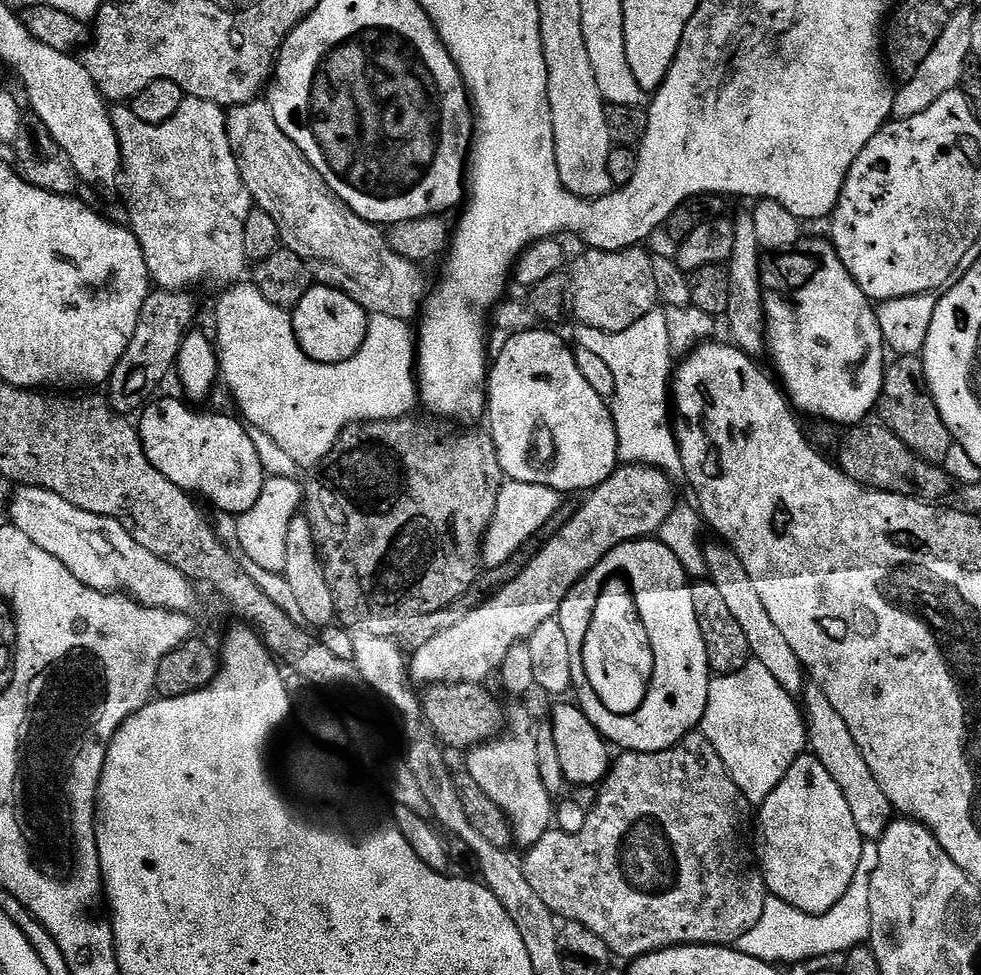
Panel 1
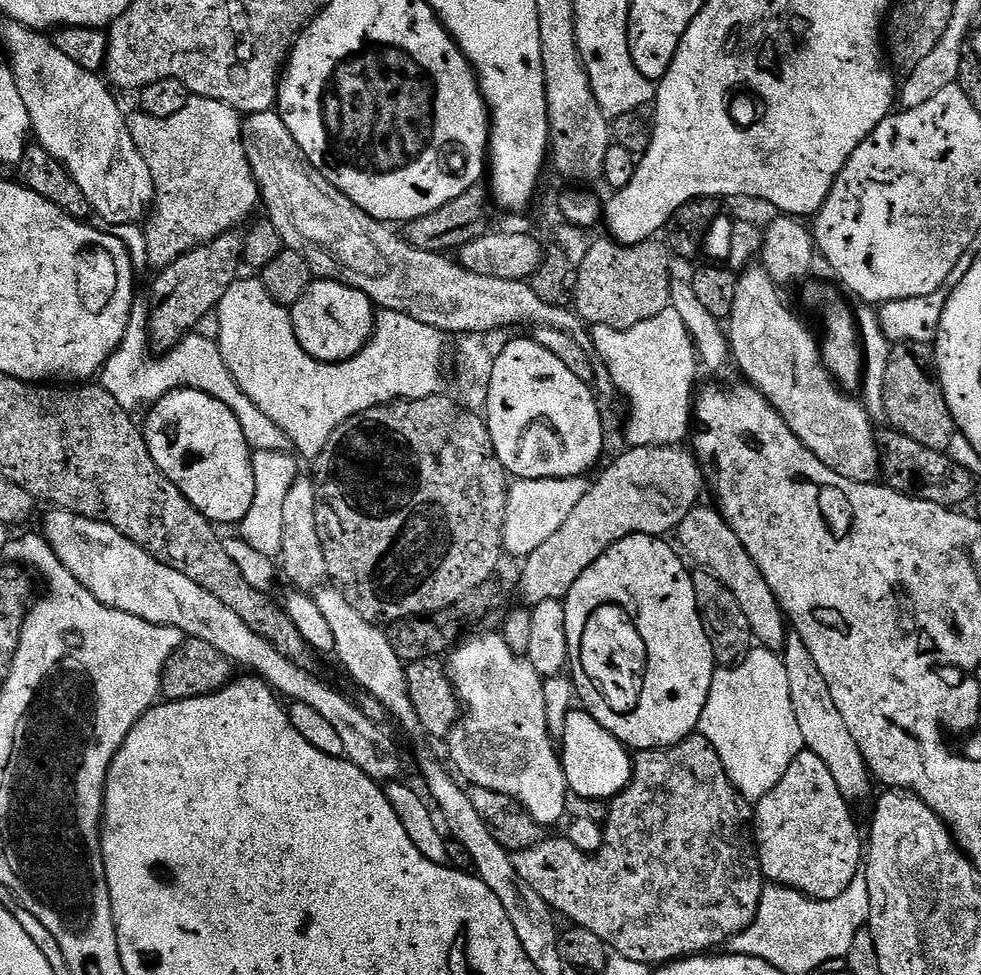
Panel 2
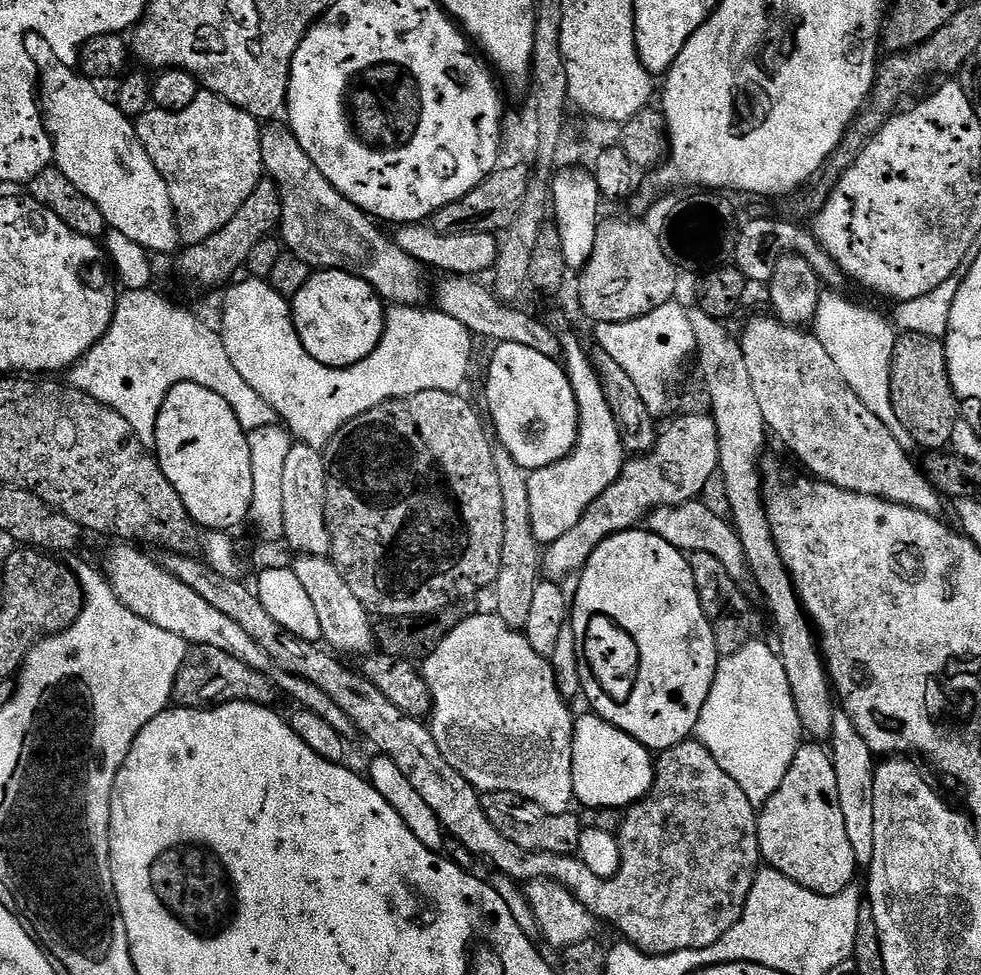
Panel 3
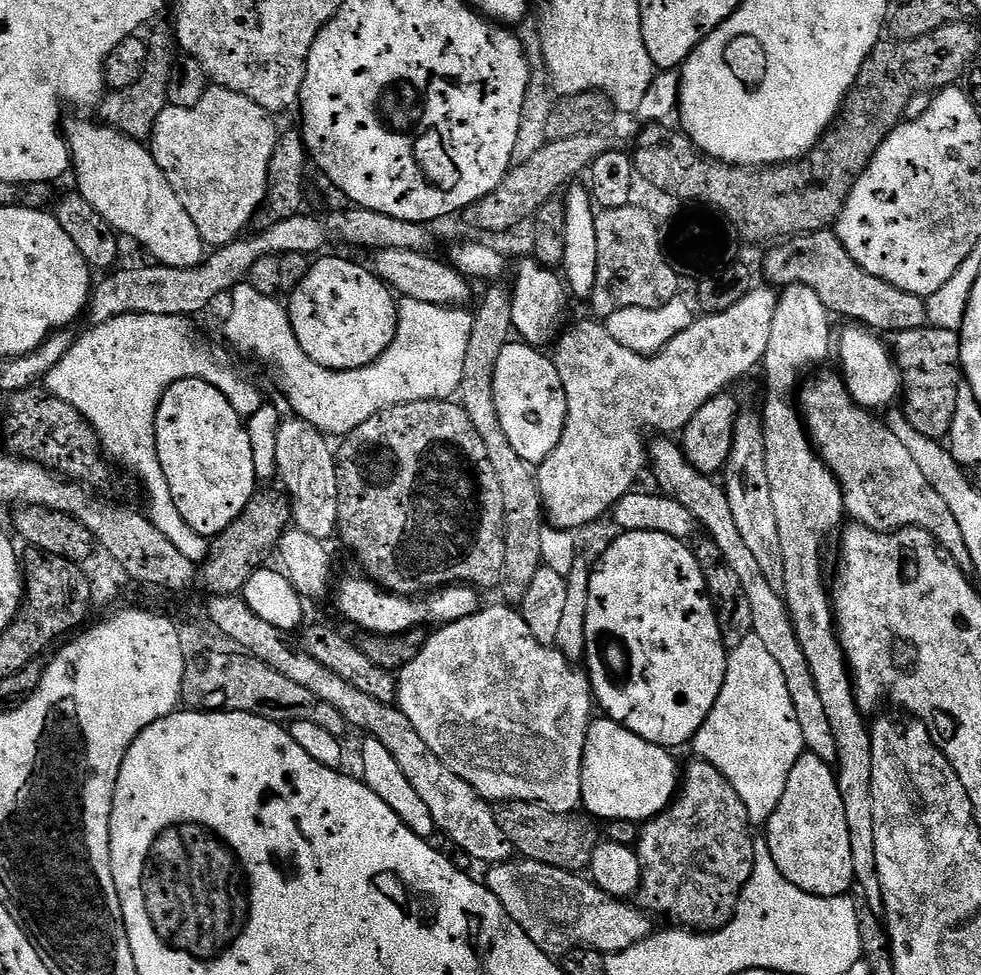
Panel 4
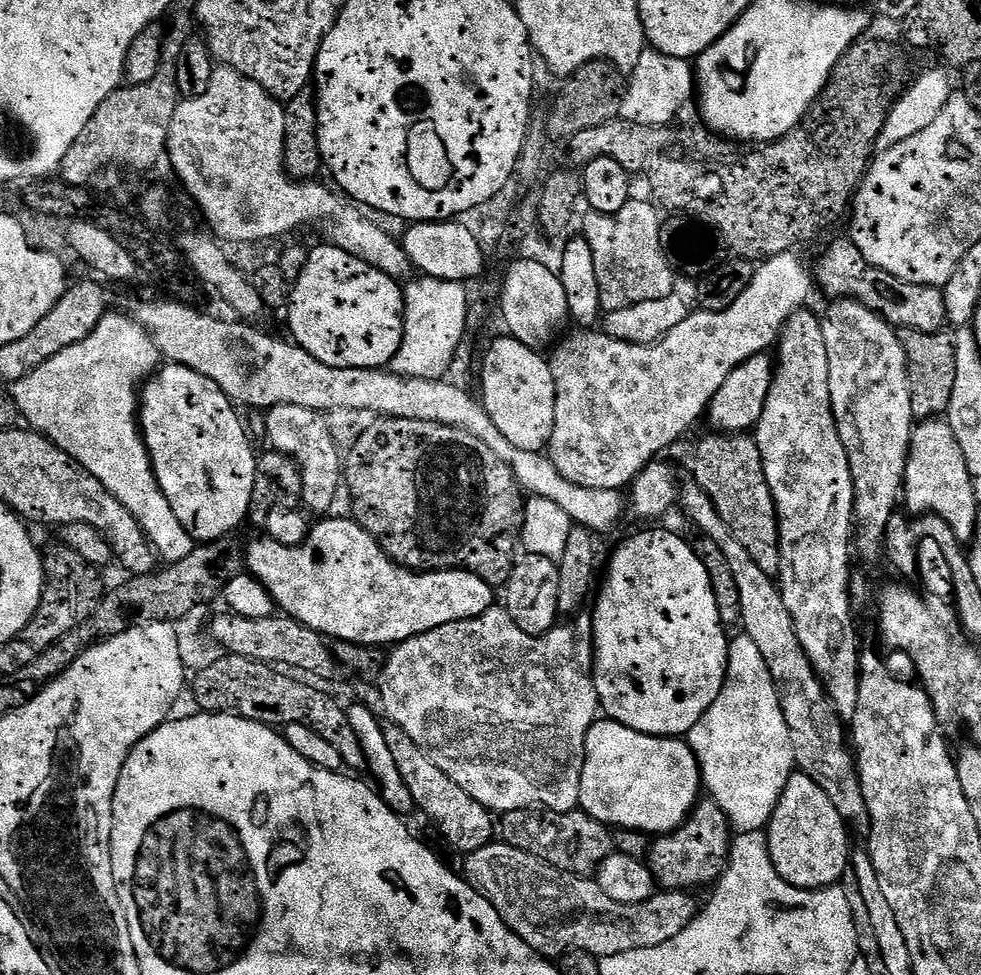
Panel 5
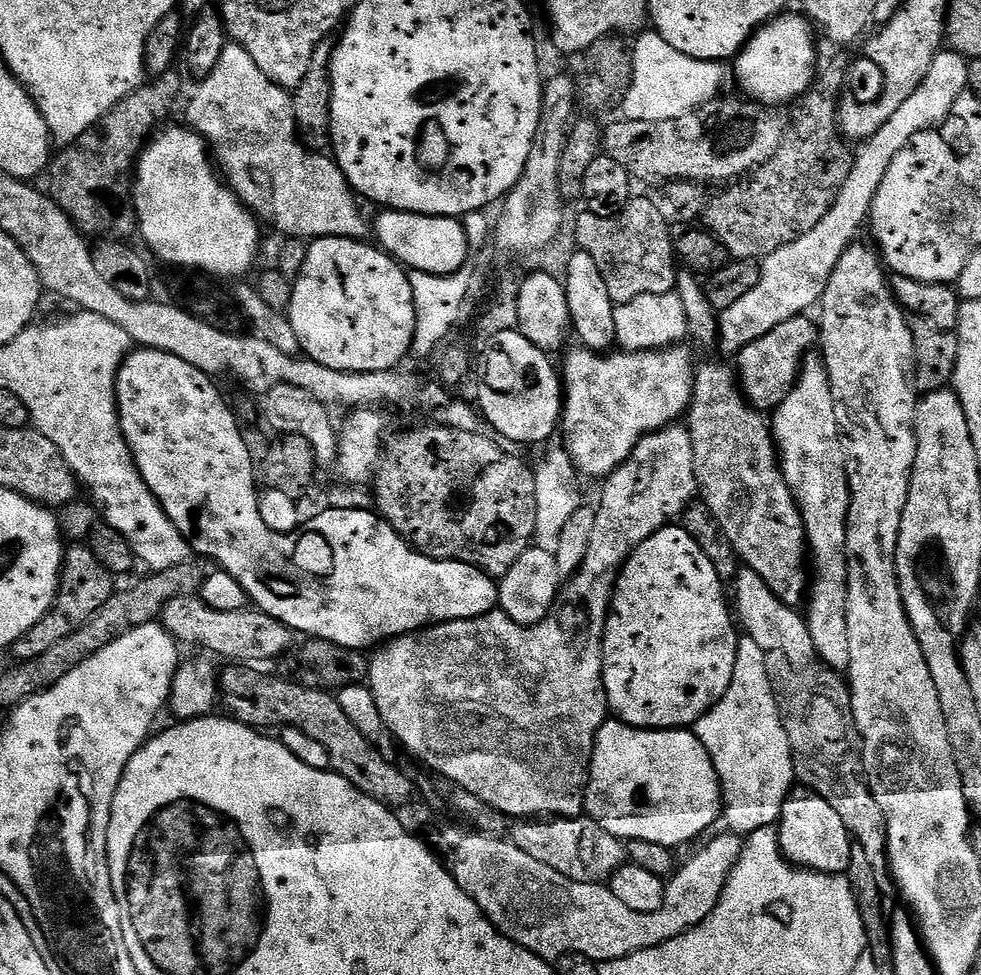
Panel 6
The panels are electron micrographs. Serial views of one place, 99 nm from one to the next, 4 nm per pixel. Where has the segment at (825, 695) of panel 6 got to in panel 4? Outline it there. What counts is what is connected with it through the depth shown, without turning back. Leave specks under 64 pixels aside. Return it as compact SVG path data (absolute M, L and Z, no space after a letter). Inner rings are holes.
M660 434L655 437L656 441L649 443L646 448L646 460L647 463L650 465L650 472L652 468L652 476L654 479L656 479L656 484L661 493L663 495L666 495L670 497L670 499L673 499L674 502L681 503L682 506L686 507L687 510L690 510L690 514L694 516L696 519L697 525L701 529L708 531L705 532L707 539L713 540L716 545L718 546L718 550L722 552L722 558L726 558L726 562L730 566L730 570L734 570L734 574L738 574L738 582L742 582L742 590L746 594L746 599L750 601L750 618L752 619L752 635L756 636L762 643L766 645L766 651L768 651L771 656L774 657L774 662L778 662L778 667L782 669L782 675L786 677L786 690L790 690L790 702L794 702L794 714L798 714L798 726L802 730L802 738L804 739L804 746L807 751L812 752L817 756L818 758L822 758L824 761L826 761L827 764L835 765L836 763L836 747L834 746L834 730L830 730L830 722L826 722L826 710L822 706L822 698L818 698L818 690L814 686L814 674L810 674L810 665L806 662L806 654L802 654L802 646L798 646L798 638L794 634L794 626L792 625L792 619L790 618L790 614L788 613L788 608L784 604L784 598L783 595L776 589L774 586L770 586L770 582L766 578L766 574L762 574L762 569L758 567L758 562L754 558L754 553L750 551L750 549L747 548L745 540L742 538L742 534L738 534L738 525L734 522L734 514L732 511L730 511L730 498L726 498L726 494L724 493L723 487L719 483L716 484L711 475L705 474L700 472L696 469L696 467L693 466L693 464L688 463L688 460L684 456L684 450L683 447L679 443L676 444L671 435L668 434Z

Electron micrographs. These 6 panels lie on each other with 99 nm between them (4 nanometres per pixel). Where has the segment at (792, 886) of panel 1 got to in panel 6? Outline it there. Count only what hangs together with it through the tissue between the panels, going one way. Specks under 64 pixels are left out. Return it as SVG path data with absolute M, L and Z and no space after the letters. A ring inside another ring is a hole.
M803 794L789 795L782 806L778 821L780 833L780 853L798 868L807 868L809 872L825 872L827 876L839 876L847 873L850 866L853 839L848 835L842 818L821 796Z

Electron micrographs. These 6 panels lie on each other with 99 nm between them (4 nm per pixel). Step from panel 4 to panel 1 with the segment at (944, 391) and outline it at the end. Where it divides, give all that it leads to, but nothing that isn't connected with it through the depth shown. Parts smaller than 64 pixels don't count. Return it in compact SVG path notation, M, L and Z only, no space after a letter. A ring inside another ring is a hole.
M896 356L893 361L884 369L884 385L878 405L879 423L889 428L910 450L914 450L918 458L943 465L954 441L924 383L924 361L920 356Z

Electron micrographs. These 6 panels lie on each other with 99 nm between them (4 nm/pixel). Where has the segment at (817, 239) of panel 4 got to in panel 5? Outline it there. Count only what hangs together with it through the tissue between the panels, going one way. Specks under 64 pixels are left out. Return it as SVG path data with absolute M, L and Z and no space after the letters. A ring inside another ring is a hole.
M851 239L836 240L820 256L816 268L814 264L814 284L833 301L856 300L877 312L885 322L897 330L934 334L945 331L949 327L946 314L946 298L943 288L922 286L918 282L902 282L902 278L894 278L894 274L886 274L878 266L866 262L862 258L862 250L853 244Z

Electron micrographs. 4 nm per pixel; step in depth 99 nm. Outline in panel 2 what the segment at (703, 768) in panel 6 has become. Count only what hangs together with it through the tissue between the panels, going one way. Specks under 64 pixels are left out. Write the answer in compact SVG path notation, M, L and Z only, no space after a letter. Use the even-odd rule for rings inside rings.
M574 710L566 718L566 730L562 737L560 761L564 764L564 773L568 791L573 797L585 800L611 801L632 781L633 757L629 749L610 730L606 730L592 717L591 711Z

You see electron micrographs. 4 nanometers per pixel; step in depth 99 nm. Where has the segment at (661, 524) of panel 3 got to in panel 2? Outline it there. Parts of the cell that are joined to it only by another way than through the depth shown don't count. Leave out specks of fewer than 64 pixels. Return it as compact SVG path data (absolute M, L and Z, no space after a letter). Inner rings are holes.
M706 504L697 505L679 524L676 538L680 540L681 545L679 544L679 547L683 550L683 553L686 556L688 554L697 563L697 567L714 574L714 578L718 578L718 582L722 582L722 586L726 586L730 590L730 594L734 594L734 598L738 598L738 606L742 606L742 614L746 614L746 618L750 622L753 637L763 647L773 650L783 649L784 641L788 639L790 628L786 623L783 610L780 609L778 598L774 598L774 590L770 590L770 586L766 586L766 578L762 578L762 570L758 570L758 566L755 566L754 560L750 558L750 554L742 546L737 534L734 530L731 530L720 512L715 507L706 507Z

